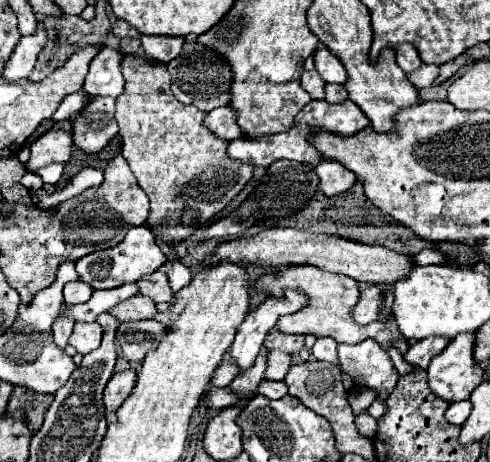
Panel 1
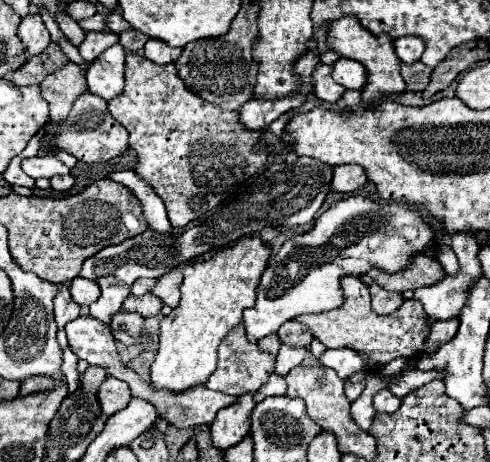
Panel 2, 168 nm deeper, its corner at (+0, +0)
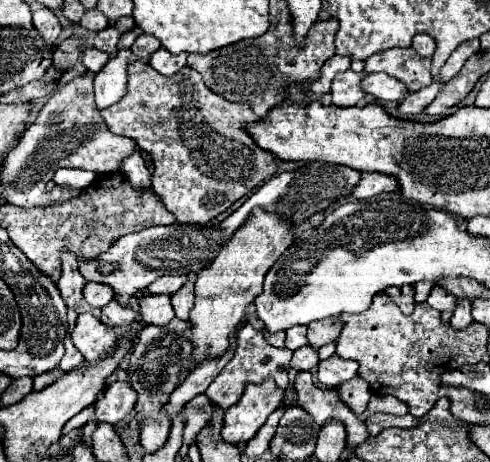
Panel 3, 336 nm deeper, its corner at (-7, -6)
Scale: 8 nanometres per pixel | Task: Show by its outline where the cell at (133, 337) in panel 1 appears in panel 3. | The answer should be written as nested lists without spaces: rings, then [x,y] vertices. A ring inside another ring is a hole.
[[[113,300],[101,310],[101,322],[109,328],[119,328],[119,330],[131,330],[131,326],[137,322],[137,312],[133,308],[123,308],[115,304]]]

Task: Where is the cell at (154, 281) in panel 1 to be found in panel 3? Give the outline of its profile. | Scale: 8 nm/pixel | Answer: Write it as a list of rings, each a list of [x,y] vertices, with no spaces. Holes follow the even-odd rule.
[[[187,282],[185,286],[181,286],[177,292],[171,294],[171,304],[175,310],[175,316],[181,320],[187,320],[187,312],[191,310],[193,304],[193,282]]]

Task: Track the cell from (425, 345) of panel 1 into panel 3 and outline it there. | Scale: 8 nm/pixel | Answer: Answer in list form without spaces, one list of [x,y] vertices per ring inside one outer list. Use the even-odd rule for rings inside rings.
[[[459,300],[457,310],[451,316],[451,326],[457,328],[457,330],[465,330],[471,322],[473,320],[471,320],[471,304],[469,304],[469,300]]]

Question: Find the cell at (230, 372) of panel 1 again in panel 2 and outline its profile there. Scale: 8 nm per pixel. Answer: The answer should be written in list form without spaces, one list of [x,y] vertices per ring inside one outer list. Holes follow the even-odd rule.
[[[244,324],[236,326],[236,330],[232,330],[232,334],[228,334],[228,338],[224,338],[224,342],[220,344],[218,350],[218,368],[214,370],[214,374],[210,376],[210,380],[204,384],[210,390],[218,390],[230,396],[240,396],[246,392],[256,392],[264,382],[268,382],[268,376],[274,372],[274,362],[276,358],[268,352],[262,352],[258,348],[258,344],[252,344],[250,340],[246,340],[246,330]]]

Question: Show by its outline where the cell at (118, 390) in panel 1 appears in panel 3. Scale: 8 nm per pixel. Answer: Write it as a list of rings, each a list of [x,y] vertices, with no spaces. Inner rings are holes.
[[[113,382],[99,394],[95,402],[95,416],[99,422],[107,422],[117,426],[125,420],[137,402],[137,392],[127,382]]]

